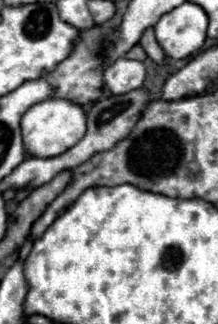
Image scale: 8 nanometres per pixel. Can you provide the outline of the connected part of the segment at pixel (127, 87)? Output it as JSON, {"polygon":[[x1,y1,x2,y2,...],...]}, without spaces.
{"polygon":[[116,59,106,71,104,71,104,83,114,95,124,95,128,91,140,89,146,77,144,63,132,61,132,59]]}

